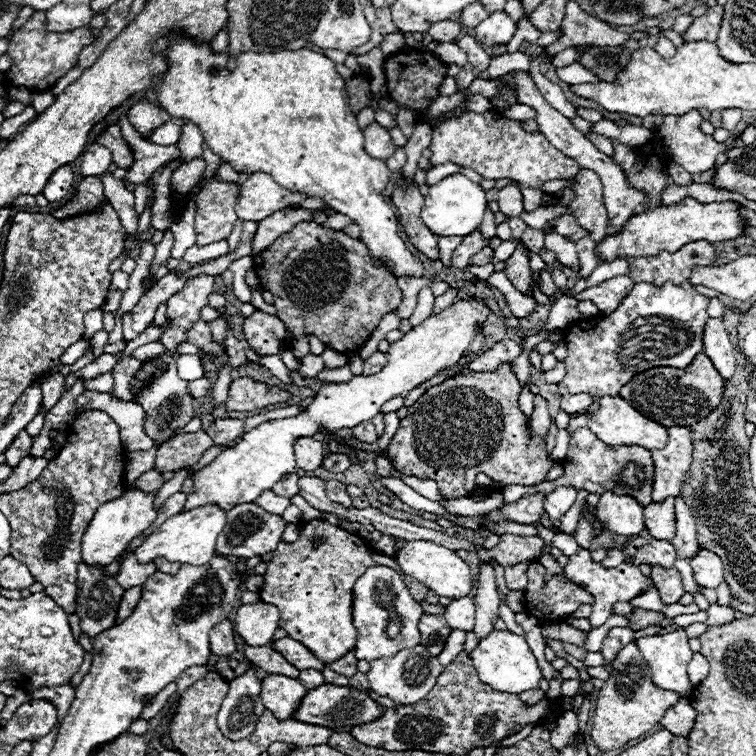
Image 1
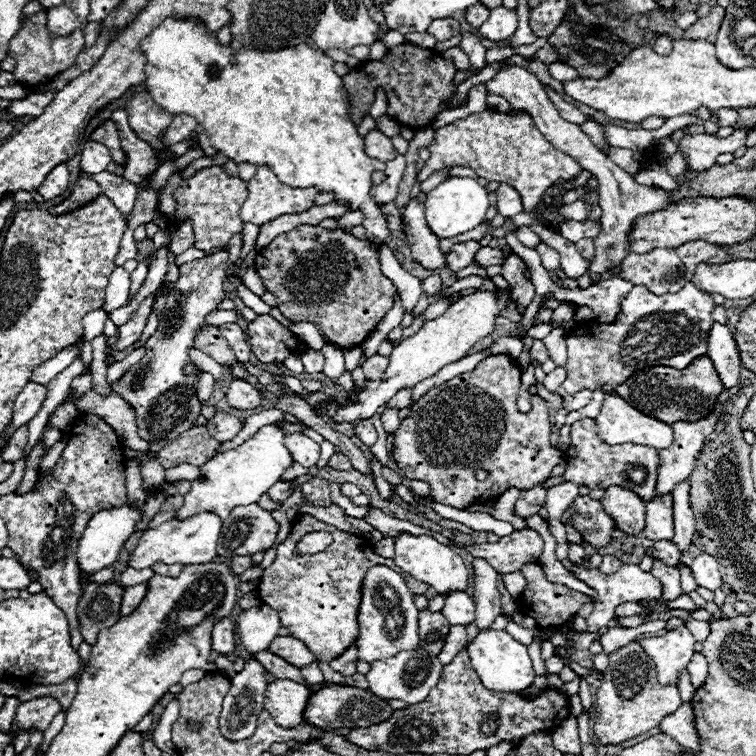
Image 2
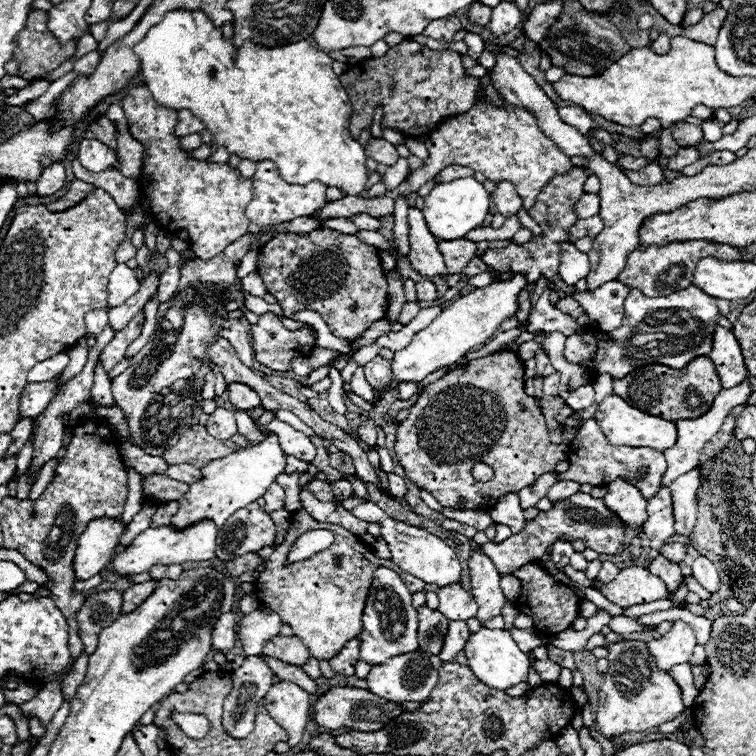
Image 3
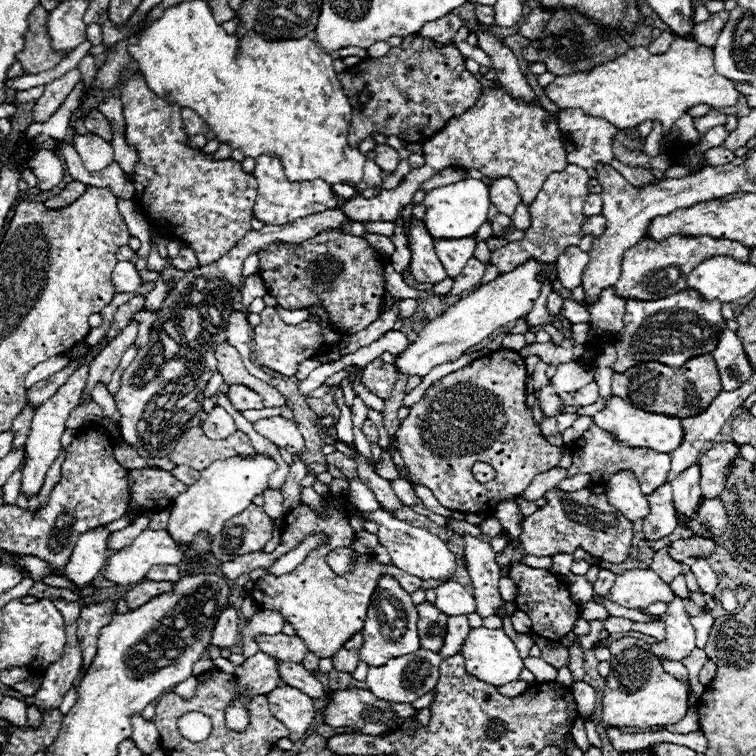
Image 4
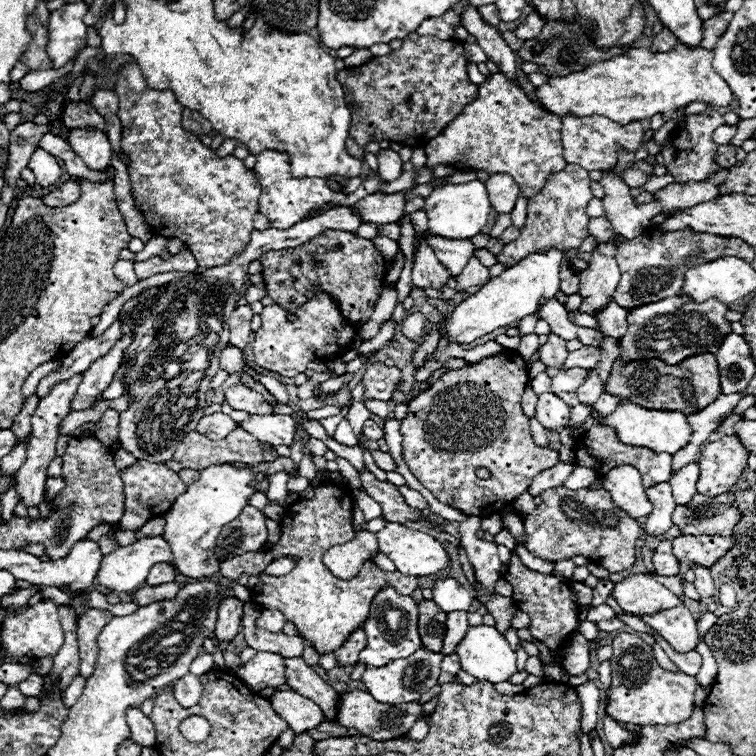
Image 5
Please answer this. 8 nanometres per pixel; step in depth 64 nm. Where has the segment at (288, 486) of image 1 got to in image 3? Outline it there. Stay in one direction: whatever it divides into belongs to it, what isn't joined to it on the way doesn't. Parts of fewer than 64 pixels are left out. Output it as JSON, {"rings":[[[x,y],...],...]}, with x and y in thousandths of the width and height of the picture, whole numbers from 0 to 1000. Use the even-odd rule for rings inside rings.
{"rings":[[[362,638],[362,640],[352,648],[349,661],[352,661],[352,669],[349,669],[349,675],[352,675],[352,677],[368,675],[368,672],[373,669],[373,643]]]}

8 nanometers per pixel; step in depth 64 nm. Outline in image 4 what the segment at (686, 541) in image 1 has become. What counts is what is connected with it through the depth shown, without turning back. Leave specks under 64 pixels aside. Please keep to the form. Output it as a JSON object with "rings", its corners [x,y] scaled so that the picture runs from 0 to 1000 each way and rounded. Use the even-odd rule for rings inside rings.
{"rings":[[[923,614],[910,619],[905,627],[894,630],[889,638],[889,651],[892,651],[892,672],[897,680],[907,680],[915,685],[926,669],[929,648],[926,648],[926,622]]]}

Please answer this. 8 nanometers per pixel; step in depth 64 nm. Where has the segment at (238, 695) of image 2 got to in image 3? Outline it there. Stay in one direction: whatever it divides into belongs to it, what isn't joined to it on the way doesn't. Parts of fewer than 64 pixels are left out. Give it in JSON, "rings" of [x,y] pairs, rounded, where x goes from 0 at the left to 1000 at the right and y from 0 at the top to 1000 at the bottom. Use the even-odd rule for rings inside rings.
{"rings":[[[325,868],[323,878],[307,889],[310,907],[296,926],[296,942],[294,942],[294,960],[307,976],[325,976],[336,966],[341,926],[352,921],[362,899],[365,899],[362,889],[354,884],[354,878],[349,878],[349,873],[344,873],[344,868]]]}

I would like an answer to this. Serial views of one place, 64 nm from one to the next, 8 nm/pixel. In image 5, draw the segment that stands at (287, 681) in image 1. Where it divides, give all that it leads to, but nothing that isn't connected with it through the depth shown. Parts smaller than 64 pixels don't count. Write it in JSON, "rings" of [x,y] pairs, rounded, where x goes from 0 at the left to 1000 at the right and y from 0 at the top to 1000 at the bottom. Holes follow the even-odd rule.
{"rings":[[[365,913],[357,923],[360,939],[386,963],[389,971],[407,968],[429,955],[429,942],[410,923],[389,913]]]}

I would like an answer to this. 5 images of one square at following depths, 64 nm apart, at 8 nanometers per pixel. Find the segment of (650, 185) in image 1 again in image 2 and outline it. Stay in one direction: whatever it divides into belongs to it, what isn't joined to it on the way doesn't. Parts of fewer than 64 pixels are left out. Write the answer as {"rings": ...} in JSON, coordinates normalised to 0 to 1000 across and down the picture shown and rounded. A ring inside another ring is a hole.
{"rings":[[[899,169],[899,172],[892,172],[886,177],[886,183],[897,190],[897,198],[907,206],[907,212],[910,212],[907,222],[915,228],[931,228],[947,217],[950,204],[971,201],[979,193],[984,193],[989,175],[992,175],[992,169],[974,172],[963,183],[947,183],[947,180],[937,180],[937,177],[915,180],[915,177],[907,177],[905,169]]]}

